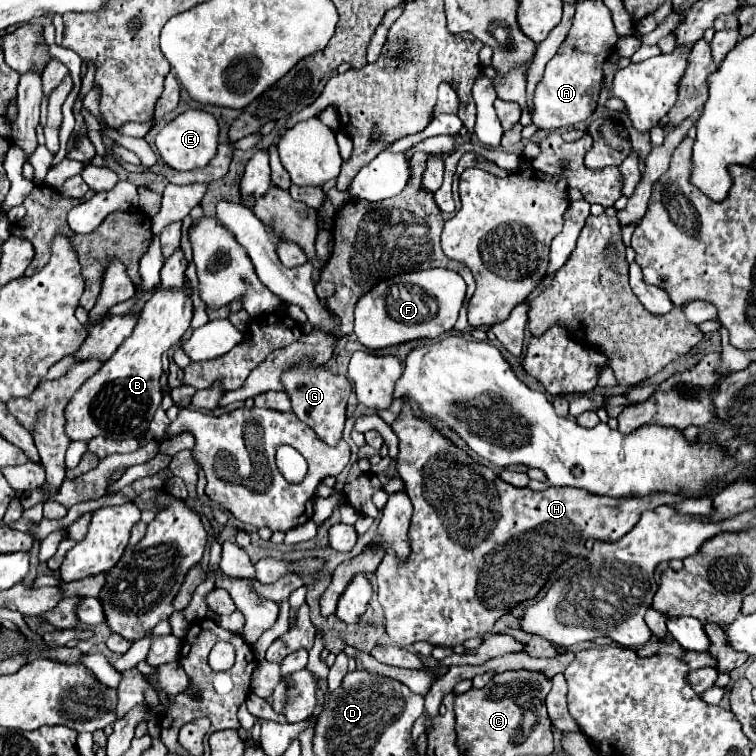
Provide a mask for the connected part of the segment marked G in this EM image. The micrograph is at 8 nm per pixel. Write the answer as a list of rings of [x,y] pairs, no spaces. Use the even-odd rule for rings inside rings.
[[[307,363],[295,365],[281,377],[285,391],[291,397],[293,413],[305,421],[325,443],[337,445],[337,441],[343,435],[343,423],[345,423],[345,407],[351,393],[351,383],[343,375],[335,375],[323,367],[309,367]]]

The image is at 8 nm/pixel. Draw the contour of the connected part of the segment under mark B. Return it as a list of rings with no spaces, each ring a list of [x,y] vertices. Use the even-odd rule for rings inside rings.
[[[187,285],[157,289],[151,299],[141,309],[141,317],[133,333],[121,343],[121,347],[111,355],[103,367],[83,383],[83,387],[73,395],[67,405],[65,417],[67,435],[75,439],[89,441],[97,435],[111,439],[131,439],[141,437],[153,419],[163,393],[159,387],[161,377],[161,355],[189,329],[193,319],[193,301],[187,293]]]

